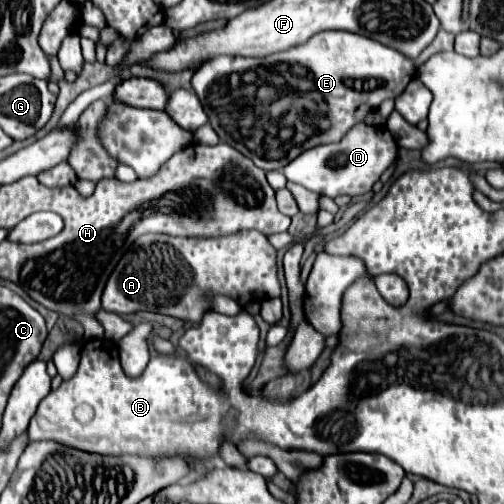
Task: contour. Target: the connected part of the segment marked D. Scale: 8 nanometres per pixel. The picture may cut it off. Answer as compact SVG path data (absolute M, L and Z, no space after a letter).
M353 125L343 141L335 145L317 145L315 149L303 151L295 161L283 169L285 177L293 183L303 185L309 191L315 191L319 195L337 197L337 195L365 195L371 191L373 183L383 175L383 171L395 161L397 157L397 145L391 137L391 133L385 127L373 127L373 125Z

